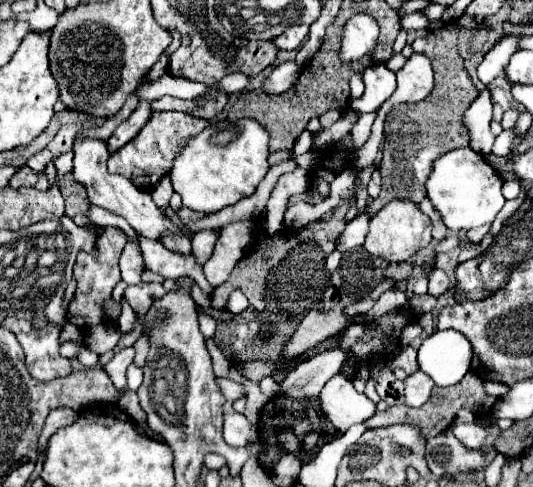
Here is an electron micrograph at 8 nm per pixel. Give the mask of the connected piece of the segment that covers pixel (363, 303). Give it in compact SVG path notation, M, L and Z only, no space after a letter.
M382 282L382 284L378 284L366 298L356 300L356 302L352 302L350 306L346 306L346 308L344 308L344 314L346 314L348 318L354 318L354 316L358 316L358 314L366 314L366 312L376 304L376 300L380 298L380 294L382 294L384 290L390 290L390 288L392 288L390 282Z

